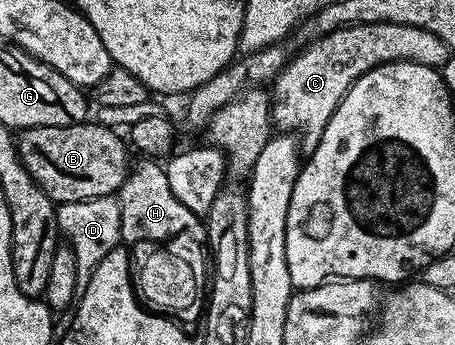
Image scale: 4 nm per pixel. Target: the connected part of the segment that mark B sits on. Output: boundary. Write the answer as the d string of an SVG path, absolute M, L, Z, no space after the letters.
M92 122L75 126L35 126L17 136L17 149L23 166L27 166L27 174L35 178L37 185L58 206L120 193L131 171L130 149L122 137L121 140L111 129Z

